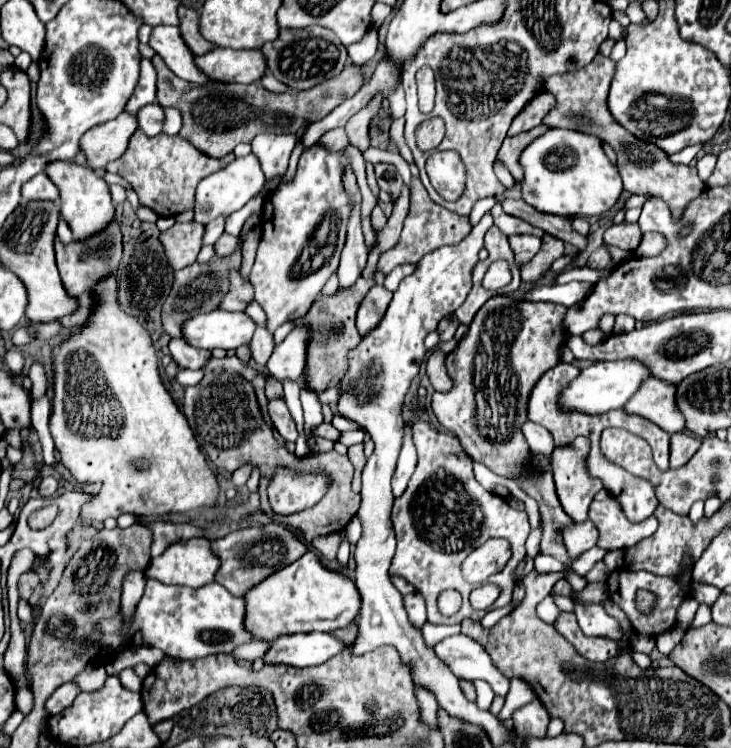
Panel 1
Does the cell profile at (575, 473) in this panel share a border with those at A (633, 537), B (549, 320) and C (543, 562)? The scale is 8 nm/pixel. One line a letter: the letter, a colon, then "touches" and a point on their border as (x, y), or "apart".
A: touches (589, 508)
B: touches (558, 498)
C: apart

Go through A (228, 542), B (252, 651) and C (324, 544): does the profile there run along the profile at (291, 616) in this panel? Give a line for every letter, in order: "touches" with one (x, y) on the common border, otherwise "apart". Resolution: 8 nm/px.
A: touches (276, 572)
B: touches (262, 639)
C: touches (316, 551)

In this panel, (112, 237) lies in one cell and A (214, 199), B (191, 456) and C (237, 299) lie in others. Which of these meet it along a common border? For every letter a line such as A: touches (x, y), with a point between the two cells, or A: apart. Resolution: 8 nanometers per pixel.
A: apart
B: touches (102, 279)
C: apart

